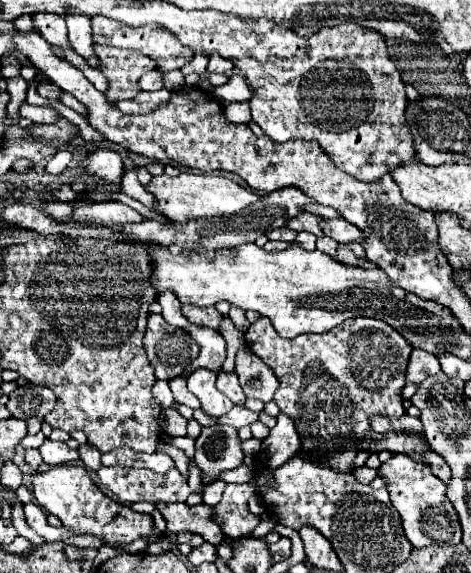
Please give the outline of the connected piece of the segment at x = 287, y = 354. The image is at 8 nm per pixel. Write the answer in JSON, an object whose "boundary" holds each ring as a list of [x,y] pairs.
{"boundary":[[[260,317],[256,323],[250,325],[246,333],[246,343],[278,377],[280,387],[274,395],[274,401],[282,413],[292,417],[304,449],[308,449],[308,439],[316,439],[322,443],[354,443],[362,439],[364,433],[370,429],[370,417],[376,413],[388,417],[404,415],[400,393],[406,381],[406,365],[412,347],[394,327],[386,325],[380,319],[376,321],[368,317],[356,317],[354,321],[344,321],[342,325],[322,335],[300,335],[288,341],[274,331],[270,319]]]}

